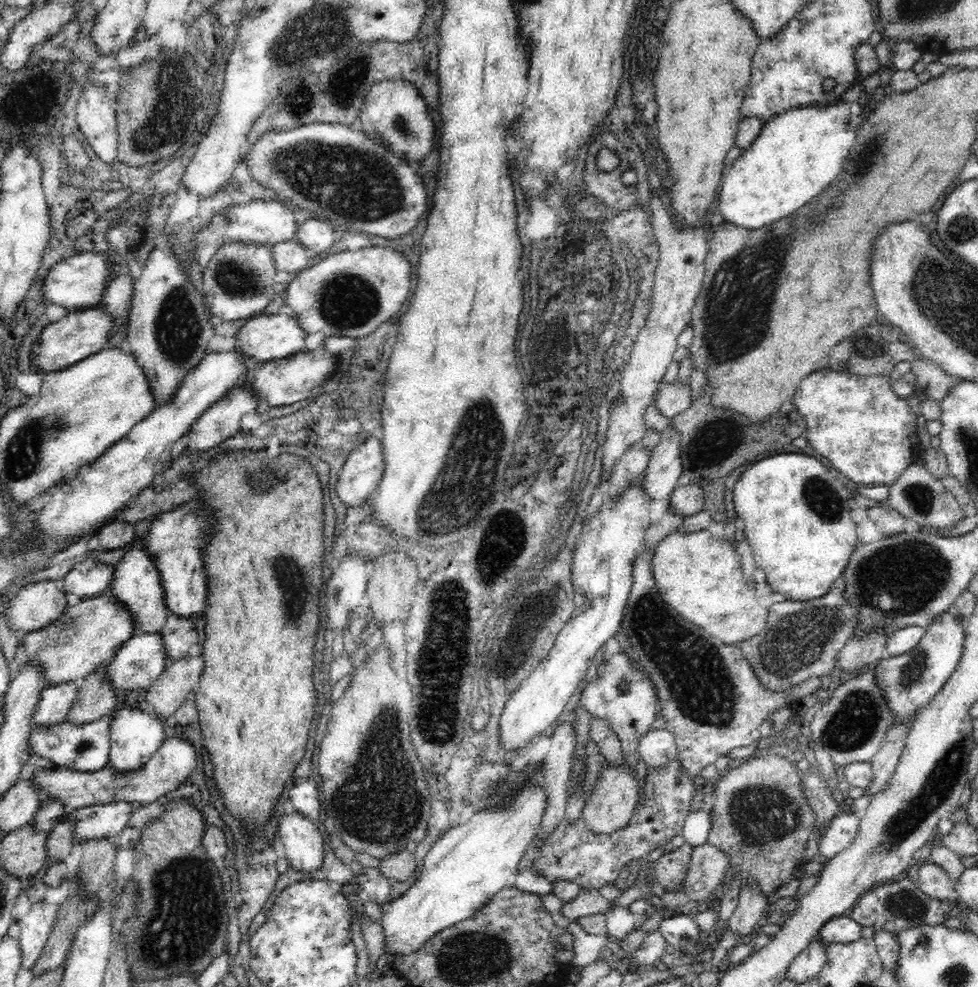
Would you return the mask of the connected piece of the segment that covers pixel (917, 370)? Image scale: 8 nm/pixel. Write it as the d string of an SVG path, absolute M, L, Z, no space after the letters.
M919 355L918 358L912 362L911 372L915 374L915 384L917 384L916 388L913 388L913 393L920 401L941 401L958 381L958 378L944 372L944 369L942 369L940 365L928 359L919 359Z

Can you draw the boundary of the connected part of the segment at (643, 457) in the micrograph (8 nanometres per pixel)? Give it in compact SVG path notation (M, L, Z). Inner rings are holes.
M640 441L632 444L616 460L616 464L612 466L610 478L606 480L609 486L608 495L616 498L624 490L624 486L628 486L628 482L632 482L638 475L643 474L649 463L649 456L650 452L644 448L644 445Z

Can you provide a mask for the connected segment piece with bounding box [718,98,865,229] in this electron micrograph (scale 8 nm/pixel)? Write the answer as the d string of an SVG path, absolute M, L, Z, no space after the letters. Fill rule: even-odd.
M840 99L828 105L812 105L790 109L763 123L758 138L746 148L723 173L718 192L718 207L725 222L740 228L762 228L792 212L798 211L820 191L828 188L844 168L852 146L855 146L857 130L862 126L862 106Z

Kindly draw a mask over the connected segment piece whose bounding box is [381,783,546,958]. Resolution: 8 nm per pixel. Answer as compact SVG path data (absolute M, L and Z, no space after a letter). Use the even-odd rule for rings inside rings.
M528 783L523 786L523 789L516 793L514 798L508 801L506 806L500 807L498 810L476 811L470 818L464 818L460 825L450 828L444 833L442 838L439 838L428 851L428 854L424 857L424 864L421 867L420 874L417 875L417 879L407 888L398 898L392 900L390 904L390 912L383 914L381 918L382 929L384 929L384 935L386 935L386 946L384 946L384 953L388 958L394 958L396 956L407 956L407 954L415 953L422 945L426 944L435 934L438 934L441 930L454 926L457 922L466 920L472 915L477 914L480 909L486 906L487 902L492 898L500 889L508 886L508 878L511 874L517 872L516 868L524 856L524 850L528 848L528 844L532 843L533 836L538 834L539 827L541 826L542 818L546 810L546 791L542 785L532 785Z

